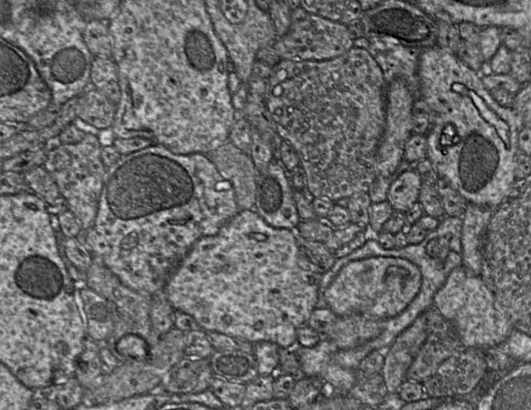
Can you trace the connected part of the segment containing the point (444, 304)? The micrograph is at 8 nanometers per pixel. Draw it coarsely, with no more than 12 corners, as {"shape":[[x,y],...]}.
{"shape":[[460,265],[433,307],[467,348],[498,347],[513,330],[479,276]]}

